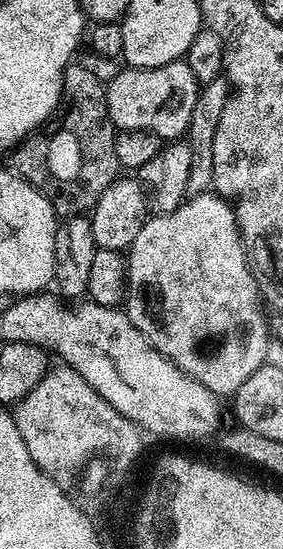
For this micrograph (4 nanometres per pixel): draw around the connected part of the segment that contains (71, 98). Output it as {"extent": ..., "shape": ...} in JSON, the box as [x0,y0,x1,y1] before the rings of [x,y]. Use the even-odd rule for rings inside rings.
{"extent":[23,63,118,219],"shape":[[[75,63],[64,68],[64,95],[62,98],[62,114],[64,118],[60,126],[47,137],[44,131],[37,131],[23,142],[24,169],[23,177],[40,193],[45,193],[50,203],[56,208],[61,218],[67,219],[77,215],[84,215],[96,204],[96,200],[110,187],[110,183],[118,176],[118,166],[114,155],[114,139],[117,128],[112,124],[108,108],[106,107],[106,85],[90,75],[85,68]]]}

